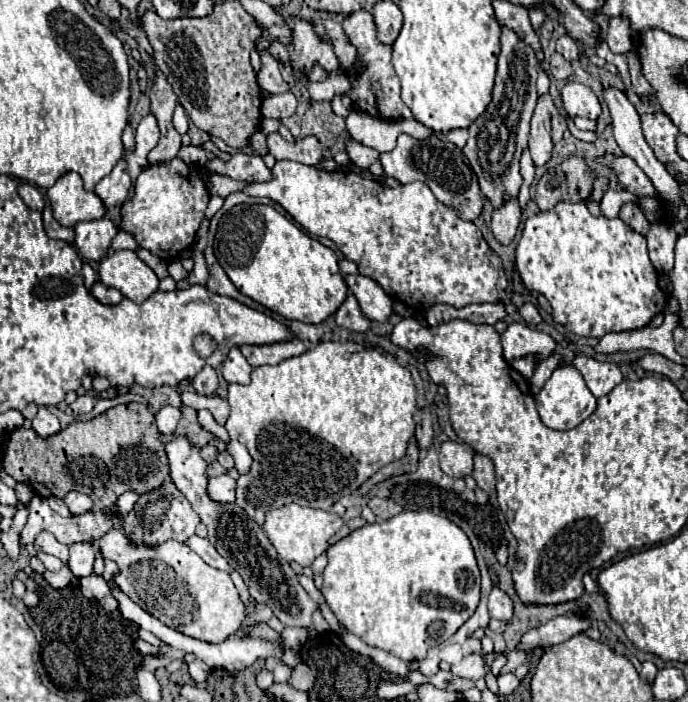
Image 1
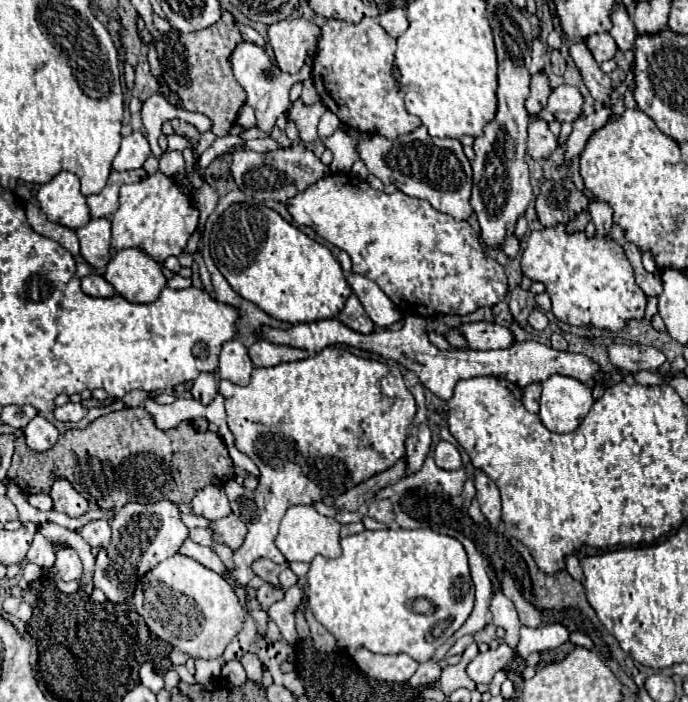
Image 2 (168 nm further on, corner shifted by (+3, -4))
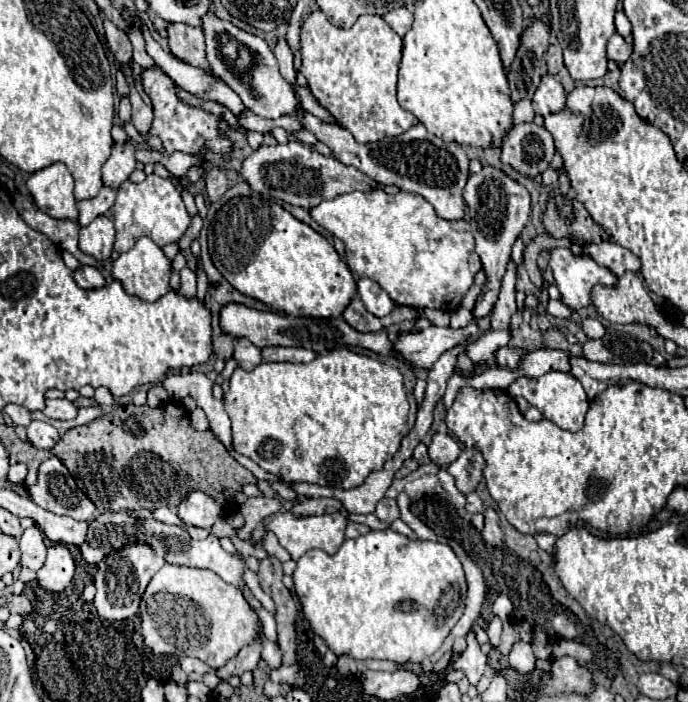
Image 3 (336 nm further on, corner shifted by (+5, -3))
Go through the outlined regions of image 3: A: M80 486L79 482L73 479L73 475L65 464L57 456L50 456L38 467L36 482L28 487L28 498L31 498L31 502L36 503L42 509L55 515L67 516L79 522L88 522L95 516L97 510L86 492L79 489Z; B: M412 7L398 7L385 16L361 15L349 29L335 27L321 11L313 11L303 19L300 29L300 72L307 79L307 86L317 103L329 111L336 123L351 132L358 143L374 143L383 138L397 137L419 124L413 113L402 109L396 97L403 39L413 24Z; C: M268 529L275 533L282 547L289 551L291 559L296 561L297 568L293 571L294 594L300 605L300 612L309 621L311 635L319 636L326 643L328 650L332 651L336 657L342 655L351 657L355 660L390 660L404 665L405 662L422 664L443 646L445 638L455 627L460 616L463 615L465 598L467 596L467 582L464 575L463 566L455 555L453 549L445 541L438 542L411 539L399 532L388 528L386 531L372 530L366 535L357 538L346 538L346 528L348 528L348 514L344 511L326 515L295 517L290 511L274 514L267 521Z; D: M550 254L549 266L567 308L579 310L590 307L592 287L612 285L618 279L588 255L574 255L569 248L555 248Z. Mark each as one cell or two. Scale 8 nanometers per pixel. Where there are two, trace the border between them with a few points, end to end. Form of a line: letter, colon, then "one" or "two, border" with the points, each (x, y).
A: one
B: two, border (383, 16), (382, 18), (401, 37)
C: two, border (345, 537), (332, 555), (321, 548), (311, 548), (297, 561)
D: one

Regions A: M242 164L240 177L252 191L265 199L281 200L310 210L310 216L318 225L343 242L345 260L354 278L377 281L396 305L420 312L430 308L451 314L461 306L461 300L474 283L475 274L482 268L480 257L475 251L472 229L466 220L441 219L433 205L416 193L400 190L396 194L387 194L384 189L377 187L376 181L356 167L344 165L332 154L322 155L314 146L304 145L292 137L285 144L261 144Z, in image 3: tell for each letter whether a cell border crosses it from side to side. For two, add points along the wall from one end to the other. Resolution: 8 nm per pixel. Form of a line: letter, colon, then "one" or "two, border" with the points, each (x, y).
A: two, border (378, 188), (367, 192), (353, 190), (332, 199), (323, 199), (310, 210)

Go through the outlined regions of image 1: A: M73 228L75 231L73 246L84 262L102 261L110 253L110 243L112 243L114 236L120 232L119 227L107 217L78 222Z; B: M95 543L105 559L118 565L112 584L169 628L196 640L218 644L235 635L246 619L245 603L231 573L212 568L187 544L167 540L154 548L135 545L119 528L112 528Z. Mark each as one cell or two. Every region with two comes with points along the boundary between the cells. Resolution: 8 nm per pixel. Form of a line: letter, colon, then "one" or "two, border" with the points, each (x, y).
A: one
B: one

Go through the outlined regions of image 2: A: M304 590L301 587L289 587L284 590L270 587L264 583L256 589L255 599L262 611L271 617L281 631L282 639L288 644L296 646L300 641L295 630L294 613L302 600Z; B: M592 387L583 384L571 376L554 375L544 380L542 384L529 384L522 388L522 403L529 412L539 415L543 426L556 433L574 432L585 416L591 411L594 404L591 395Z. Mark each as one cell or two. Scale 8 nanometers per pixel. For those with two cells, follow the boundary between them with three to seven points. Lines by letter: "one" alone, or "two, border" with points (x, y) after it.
A: two, border (285, 590), (281, 600), (276, 601), (266, 612)
B: two, border (541, 384), (539, 399), (538, 413)

